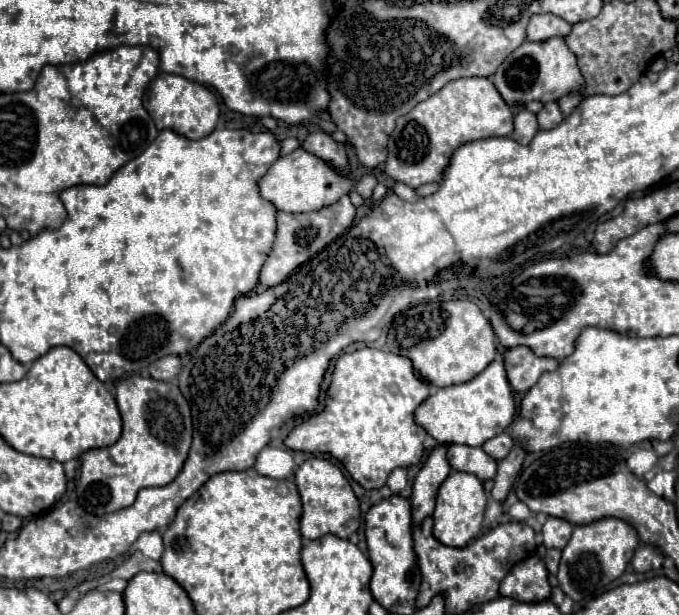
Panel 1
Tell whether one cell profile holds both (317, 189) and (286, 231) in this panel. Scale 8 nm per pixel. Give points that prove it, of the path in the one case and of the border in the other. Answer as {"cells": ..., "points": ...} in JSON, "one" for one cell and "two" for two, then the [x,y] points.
{"cells":"two","points":[[278,212],[308,213],[318,211],[327,205],[332,205],[334,202],[339,201],[343,195],[349,194]]}

